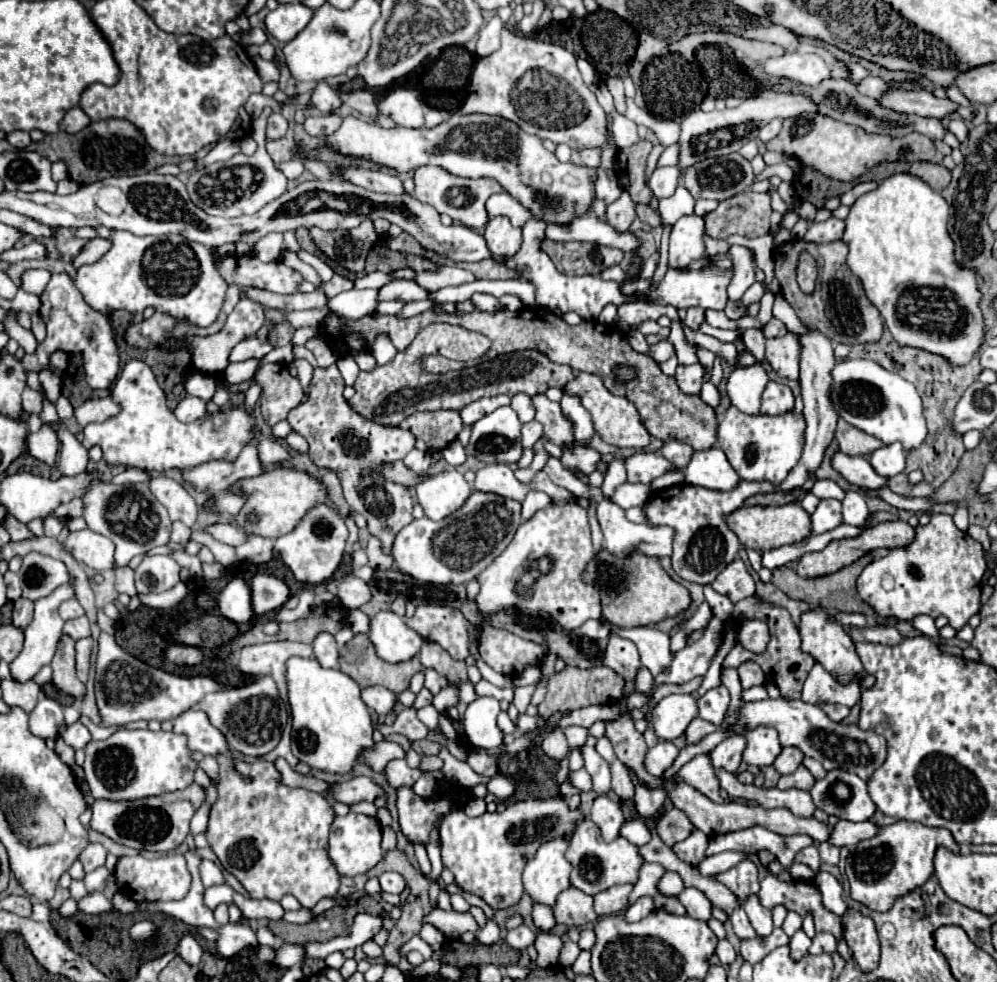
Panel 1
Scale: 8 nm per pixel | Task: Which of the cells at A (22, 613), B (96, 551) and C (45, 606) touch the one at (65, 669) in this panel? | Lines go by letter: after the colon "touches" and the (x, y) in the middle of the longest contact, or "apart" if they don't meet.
A: apart
B: apart
C: touches (55, 649)

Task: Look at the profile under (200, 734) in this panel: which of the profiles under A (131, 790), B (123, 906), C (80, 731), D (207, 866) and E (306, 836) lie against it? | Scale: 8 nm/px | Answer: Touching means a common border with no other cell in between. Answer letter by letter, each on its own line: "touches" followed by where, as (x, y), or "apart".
A: touches (186, 739)
B: apart
C: apart
D: apart
E: touches (222, 753)

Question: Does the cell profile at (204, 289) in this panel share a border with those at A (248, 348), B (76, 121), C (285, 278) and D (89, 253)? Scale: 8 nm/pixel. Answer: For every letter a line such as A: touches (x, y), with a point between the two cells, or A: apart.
A: apart
B: apart
C: touches (221, 276)
D: touches (103, 255)

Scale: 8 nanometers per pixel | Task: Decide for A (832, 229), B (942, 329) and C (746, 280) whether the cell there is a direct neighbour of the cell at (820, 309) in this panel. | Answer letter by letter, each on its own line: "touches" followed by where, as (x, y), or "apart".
A: touches (819, 243)
B: touches (861, 283)
C: apart

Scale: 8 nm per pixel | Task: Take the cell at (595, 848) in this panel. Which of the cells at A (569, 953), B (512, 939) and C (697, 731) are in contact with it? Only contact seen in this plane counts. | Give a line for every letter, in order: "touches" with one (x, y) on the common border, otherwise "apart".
A: apart
B: apart
C: apart

